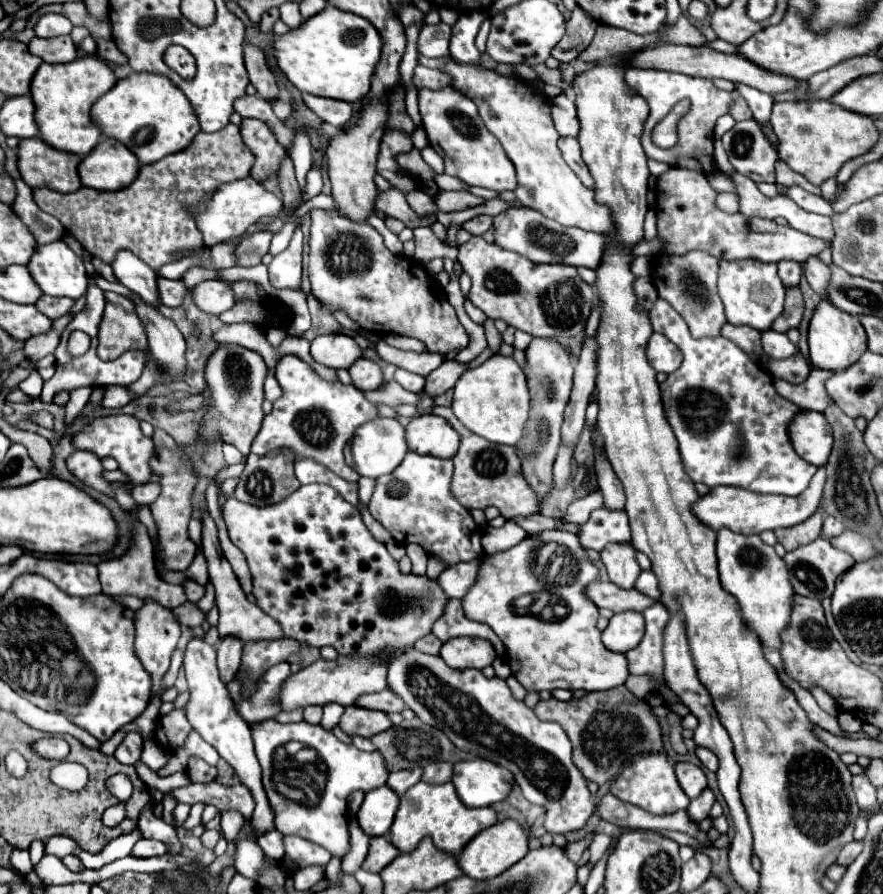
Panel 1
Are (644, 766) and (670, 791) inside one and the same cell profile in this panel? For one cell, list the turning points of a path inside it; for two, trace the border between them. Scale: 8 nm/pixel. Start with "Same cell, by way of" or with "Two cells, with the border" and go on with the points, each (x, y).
Same cell, by way of (664, 782)

